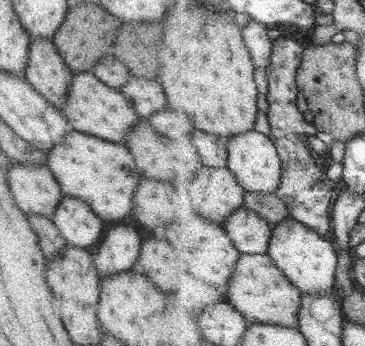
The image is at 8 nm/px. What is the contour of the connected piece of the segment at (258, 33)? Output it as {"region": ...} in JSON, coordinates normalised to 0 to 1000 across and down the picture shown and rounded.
{"region":[[[693,55],[668,64],[666,110],[701,197],[740,191],[748,162],[748,121],[734,110],[737,75],[699,64]]]}

